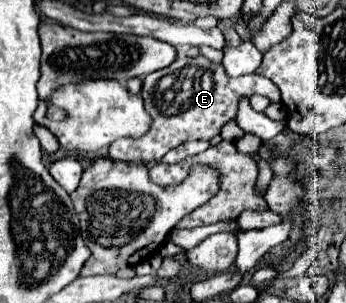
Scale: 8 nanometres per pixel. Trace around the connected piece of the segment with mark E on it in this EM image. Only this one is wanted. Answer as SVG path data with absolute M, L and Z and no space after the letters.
M203 55L193 59L177 57L169 67L143 77L141 97L147 113L151 115L151 129L141 139L117 139L109 147L107 157L127 163L153 163L185 141L211 141L221 133L225 123L235 119L241 97L251 97L253 93L265 95L273 103L281 101L279 89L261 75L229 77L219 63L213 63Z

